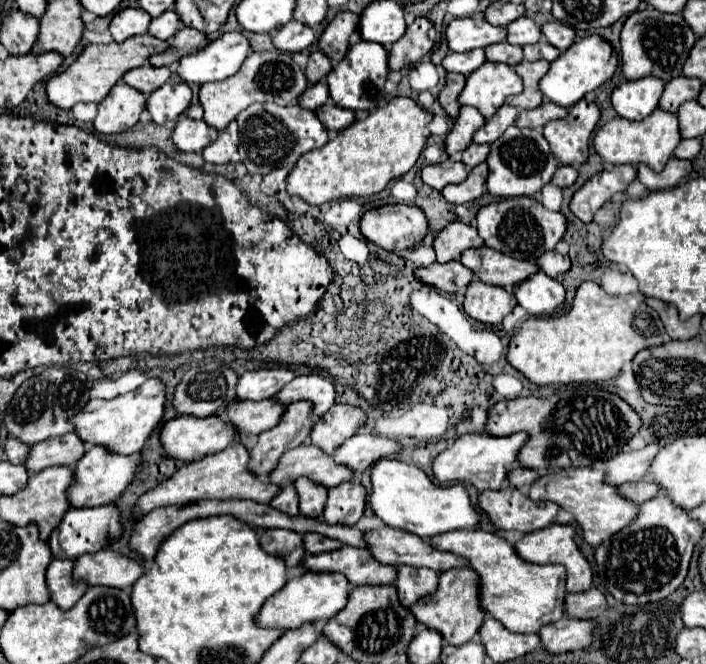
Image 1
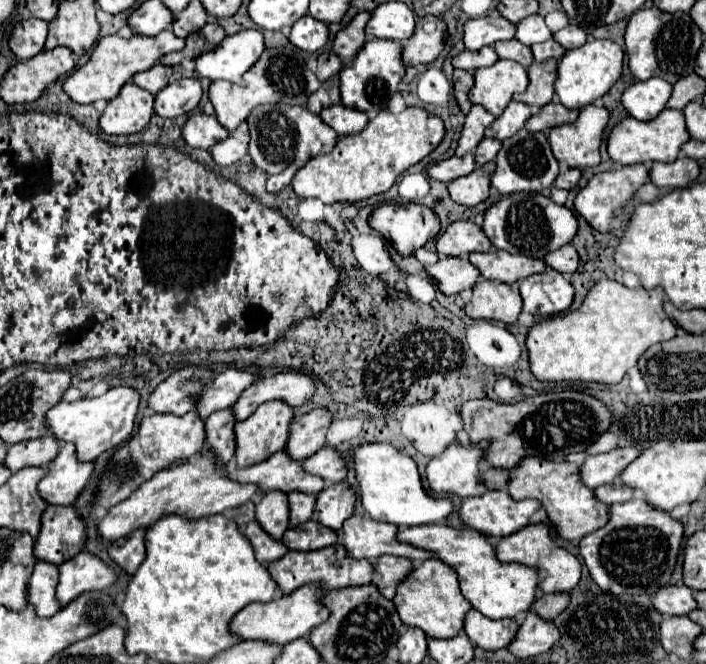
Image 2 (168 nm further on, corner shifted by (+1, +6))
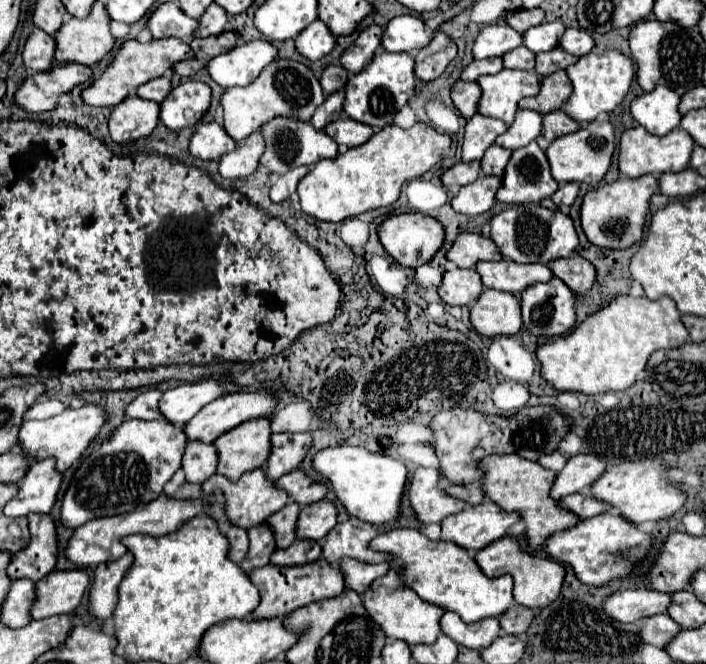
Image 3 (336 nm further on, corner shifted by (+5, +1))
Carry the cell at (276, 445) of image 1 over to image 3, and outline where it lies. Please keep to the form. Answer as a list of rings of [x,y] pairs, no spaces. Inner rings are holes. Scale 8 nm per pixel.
[[[265,417],[253,419],[243,423],[241,427],[235,427],[235,431],[227,431],[227,435],[221,435],[215,441],[215,447],[219,451],[219,465],[217,473],[229,477],[231,481],[239,479],[243,473],[263,467],[271,455],[271,421]]]

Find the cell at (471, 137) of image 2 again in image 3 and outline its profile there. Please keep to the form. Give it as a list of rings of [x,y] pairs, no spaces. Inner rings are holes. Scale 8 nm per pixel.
[[[475,113],[465,125],[465,139],[463,139],[463,161],[479,161],[487,147],[493,145],[495,137],[501,135],[507,125],[499,119],[485,117]]]

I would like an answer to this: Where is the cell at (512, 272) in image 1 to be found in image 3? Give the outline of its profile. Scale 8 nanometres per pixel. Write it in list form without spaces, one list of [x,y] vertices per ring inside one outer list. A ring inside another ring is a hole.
[[[509,259],[481,261],[475,269],[481,275],[485,289],[501,289],[509,293],[521,293],[525,287],[553,277],[547,265],[539,265],[539,263],[517,265]]]

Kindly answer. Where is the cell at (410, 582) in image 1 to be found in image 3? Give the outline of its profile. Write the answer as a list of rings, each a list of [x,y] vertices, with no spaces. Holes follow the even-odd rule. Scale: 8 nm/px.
[[[341,559],[339,569],[345,575],[347,587],[363,595],[377,577],[383,577],[391,569],[391,565],[389,563],[363,563],[357,559]]]

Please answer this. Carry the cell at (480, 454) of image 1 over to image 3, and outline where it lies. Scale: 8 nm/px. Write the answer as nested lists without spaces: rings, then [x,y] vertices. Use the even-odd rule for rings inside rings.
[[[419,467],[413,475],[413,481],[409,487],[409,501],[423,523],[441,523],[443,517],[459,513],[467,505],[465,501],[447,495],[439,487],[441,481],[443,481],[443,475],[435,467],[431,469]]]

